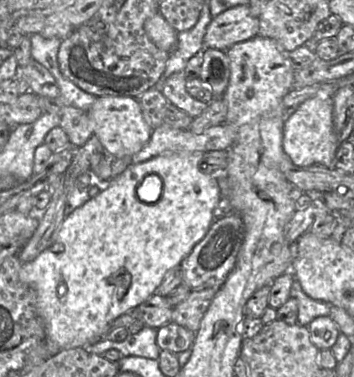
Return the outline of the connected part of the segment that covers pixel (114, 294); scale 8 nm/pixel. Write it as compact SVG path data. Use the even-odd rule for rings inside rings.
M202 151L164 153L144 162L129 165L120 175L105 183L102 190L95 197L90 198L82 206L76 208L64 218L54 236L52 244L46 250L40 253L34 260L23 263L19 277L22 282L28 284L36 292L37 310L43 321L49 357L57 354L60 350L84 348L99 340L105 339L103 334L108 324L127 311L138 307L150 296L155 294L155 290L162 283L165 274L169 270L180 266L183 259L192 251L193 247L206 235L215 219L213 209L221 199L222 194L218 176L216 174L203 172L199 168L204 153L205 152ZM150 174L156 174L161 177L163 189L160 197L155 202L148 203L142 201L137 196L136 189L144 177Z

